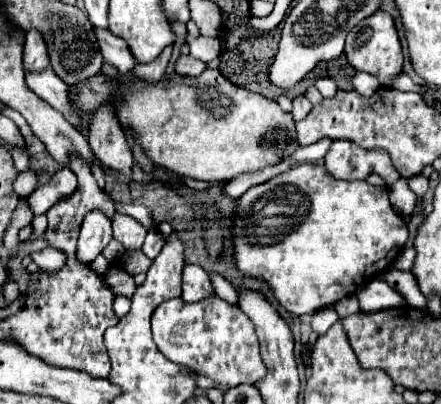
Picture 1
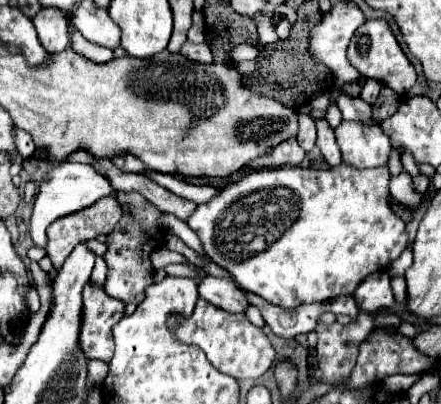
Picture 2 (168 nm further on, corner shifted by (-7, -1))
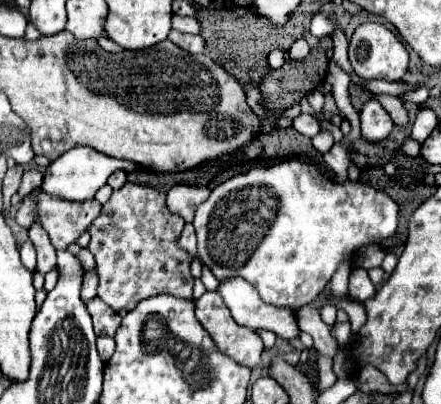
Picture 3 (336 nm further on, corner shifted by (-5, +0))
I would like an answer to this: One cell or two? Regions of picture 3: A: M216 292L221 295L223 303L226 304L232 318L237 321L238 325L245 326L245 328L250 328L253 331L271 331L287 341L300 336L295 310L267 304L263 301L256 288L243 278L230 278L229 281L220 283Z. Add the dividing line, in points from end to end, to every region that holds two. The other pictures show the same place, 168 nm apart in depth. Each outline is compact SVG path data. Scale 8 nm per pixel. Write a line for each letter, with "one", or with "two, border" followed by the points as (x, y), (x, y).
A: one

